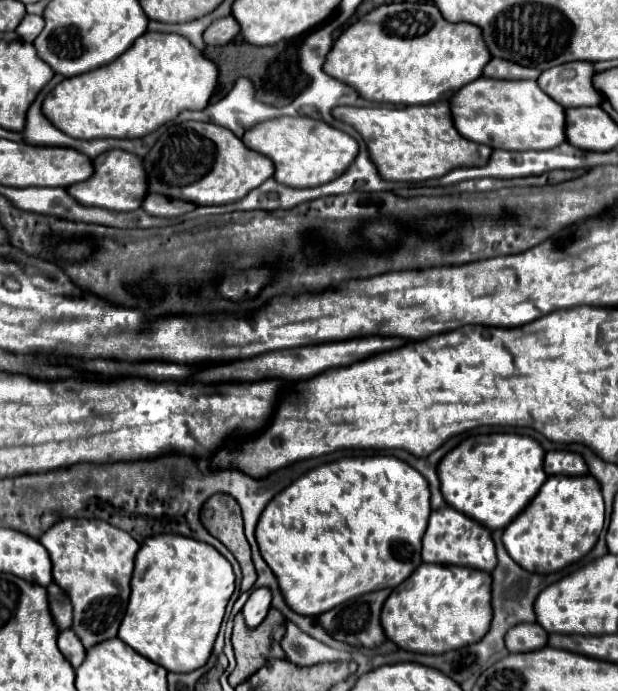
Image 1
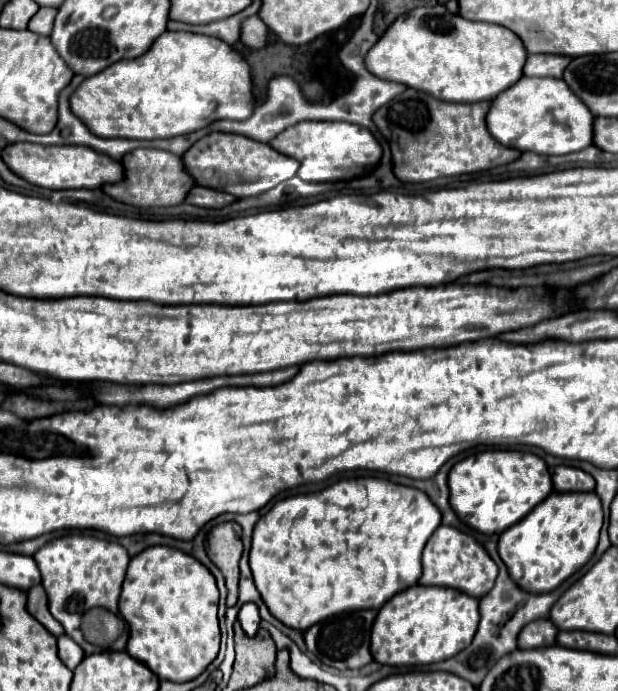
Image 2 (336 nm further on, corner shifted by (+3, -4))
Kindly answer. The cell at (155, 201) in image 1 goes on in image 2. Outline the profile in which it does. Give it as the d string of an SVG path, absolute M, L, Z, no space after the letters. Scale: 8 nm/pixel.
M192 187L188 197L186 197L186 203L188 205L196 205L196 207L206 207L206 209L220 209L220 207L226 207L234 201L232 195L228 193L222 193L222 191L212 191L212 189L202 189L202 187Z

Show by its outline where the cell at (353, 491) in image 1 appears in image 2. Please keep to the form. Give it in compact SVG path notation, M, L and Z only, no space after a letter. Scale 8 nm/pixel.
M378 477L344 479L318 493L280 499L260 517L252 535L250 569L256 589L278 621L300 631L348 609L380 609L390 597L418 583L422 549L440 519L442 513L424 491Z

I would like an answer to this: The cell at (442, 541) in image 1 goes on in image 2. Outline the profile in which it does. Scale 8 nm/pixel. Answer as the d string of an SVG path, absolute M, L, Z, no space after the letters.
M440 525L428 539L422 553L422 585L440 585L462 591L470 597L482 599L494 585L498 575L496 563L490 559L486 549L472 537L454 527Z

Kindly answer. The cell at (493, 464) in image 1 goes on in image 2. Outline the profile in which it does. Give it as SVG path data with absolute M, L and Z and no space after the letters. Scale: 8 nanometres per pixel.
M480 451L458 461L450 475L450 505L472 529L494 535L526 517L540 501L552 493L552 479L546 463L534 453L522 451Z

